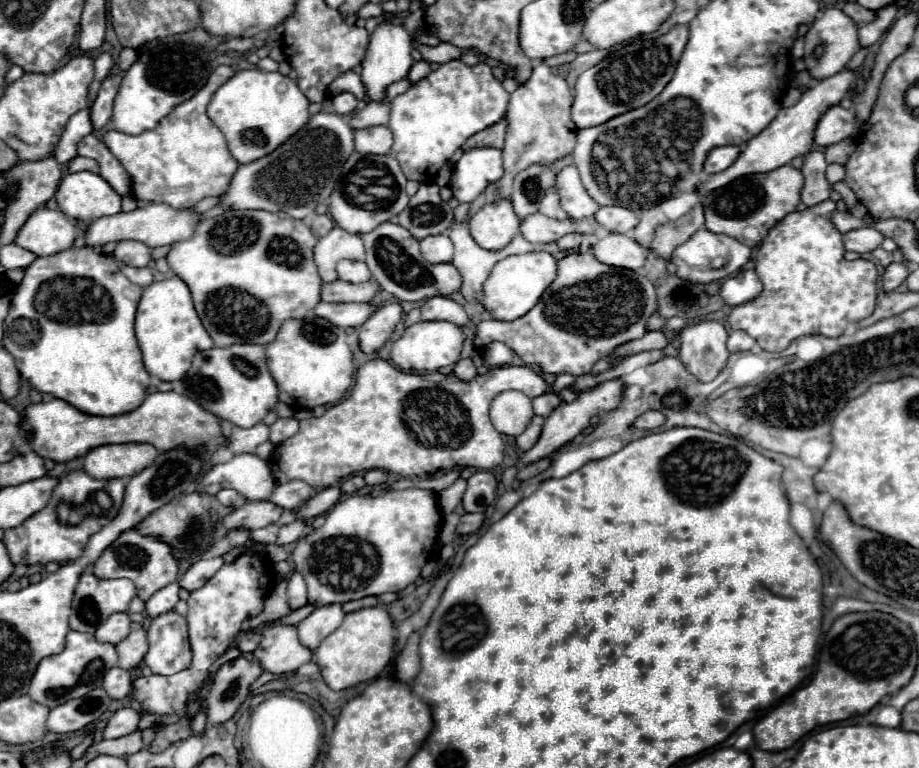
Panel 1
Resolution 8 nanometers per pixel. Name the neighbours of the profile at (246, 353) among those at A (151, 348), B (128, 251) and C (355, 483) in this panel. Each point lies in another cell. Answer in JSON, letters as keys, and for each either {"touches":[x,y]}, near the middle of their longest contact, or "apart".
{"A":{"touches":[192,360]},"B":"apart","C":"apart"}

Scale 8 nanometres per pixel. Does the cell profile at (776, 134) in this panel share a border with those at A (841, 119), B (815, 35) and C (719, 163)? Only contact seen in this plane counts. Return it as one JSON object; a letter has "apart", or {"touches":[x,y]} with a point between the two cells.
{"A":{"touches":[820,118]},"B":{"touches":[831,75]},"C":{"touches":[728,166]}}

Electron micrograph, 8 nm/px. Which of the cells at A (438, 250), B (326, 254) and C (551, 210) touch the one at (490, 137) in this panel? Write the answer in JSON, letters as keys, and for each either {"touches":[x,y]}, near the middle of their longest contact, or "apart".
{"A":"apart","B":"apart","C":"apart"}

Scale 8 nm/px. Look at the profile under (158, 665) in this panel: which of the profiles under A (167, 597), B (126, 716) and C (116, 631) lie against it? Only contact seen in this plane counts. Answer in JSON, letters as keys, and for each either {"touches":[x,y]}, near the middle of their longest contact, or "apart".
{"A":{"touches":[161,614]},"B":"apart","C":"apart"}

